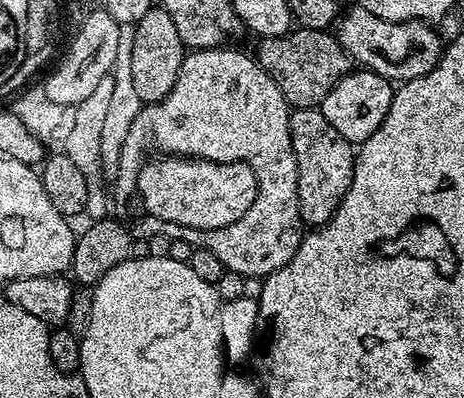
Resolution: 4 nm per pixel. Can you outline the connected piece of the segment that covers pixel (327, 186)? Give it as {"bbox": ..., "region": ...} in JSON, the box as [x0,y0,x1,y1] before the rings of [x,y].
{"bbox":[290,107,356,228],"region":[[[300,107],[291,110],[290,136],[292,137],[292,153],[296,157],[296,173],[298,174],[298,218],[307,228],[323,227],[336,213],[344,193],[352,185],[352,173],[356,158],[355,144],[348,142],[332,125],[328,125],[328,117],[318,107]]]}

